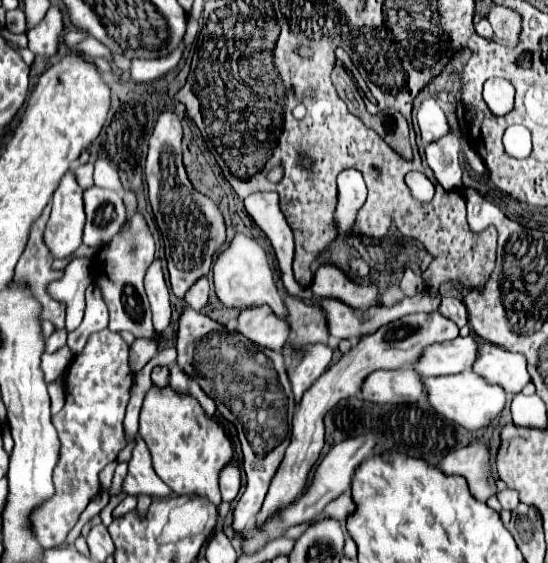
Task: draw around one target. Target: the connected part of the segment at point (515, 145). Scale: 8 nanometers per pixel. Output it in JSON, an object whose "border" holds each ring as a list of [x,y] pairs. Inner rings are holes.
{"border":[[[510,126],[504,134],[504,148],[514,158],[528,156],[532,144],[530,144],[530,132],[524,126]]]}

